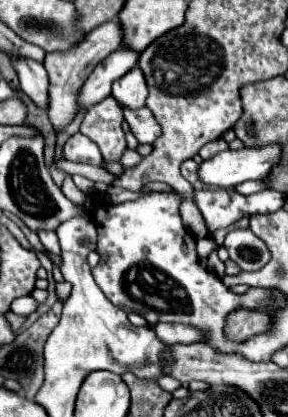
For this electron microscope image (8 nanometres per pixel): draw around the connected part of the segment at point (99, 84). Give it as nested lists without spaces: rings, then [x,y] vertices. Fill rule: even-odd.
[[[122,46],[120,50],[112,52],[104,62],[100,62],[80,92],[80,106],[92,106],[110,96],[112,82],[130,72],[138,64],[138,56],[140,54],[136,50]]]

